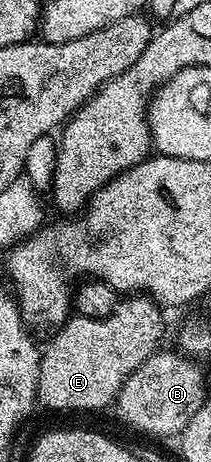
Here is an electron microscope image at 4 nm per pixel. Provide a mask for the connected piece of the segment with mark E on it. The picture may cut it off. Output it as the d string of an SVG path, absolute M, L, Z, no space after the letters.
M139 292L124 296L116 303L116 311L105 318L69 317L68 323L58 333L47 339L38 368L36 396L39 405L52 410L104 410L113 405L119 390L131 374L153 353L161 349L164 338L164 318L161 307L153 298Z

